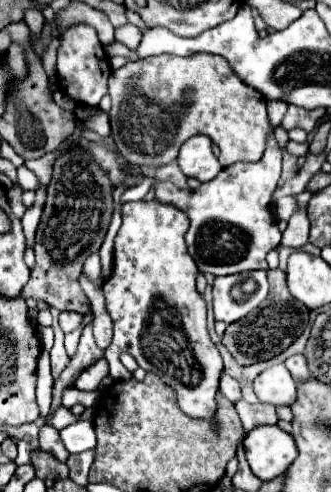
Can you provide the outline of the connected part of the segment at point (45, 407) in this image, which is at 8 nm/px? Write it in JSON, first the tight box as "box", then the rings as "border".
{"box":[36,350,53,416],"border":[[[43,350],[37,362],[36,398],[40,409],[40,416],[49,415],[52,402],[53,376],[51,375],[51,360],[49,354]]]}

